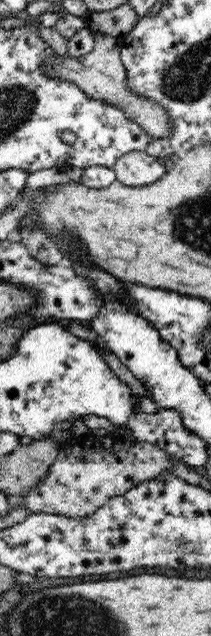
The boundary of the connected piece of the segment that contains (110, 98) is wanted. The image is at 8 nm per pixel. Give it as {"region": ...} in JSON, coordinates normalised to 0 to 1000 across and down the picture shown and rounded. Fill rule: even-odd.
{"region":[[[464,53],[450,63],[450,75],[389,90],[327,90],[322,83],[284,88],[261,83],[256,90],[218,94],[190,107],[223,123],[275,123],[360,132],[412,151],[498,159],[517,165],[545,165],[592,175],[602,184],[640,189],[668,203],[725,215],[796,215],[815,206],[810,184],[796,176],[749,160],[711,154],[682,154],[626,145],[602,135],[597,110],[583,104],[564,61],[512,55]]]}

